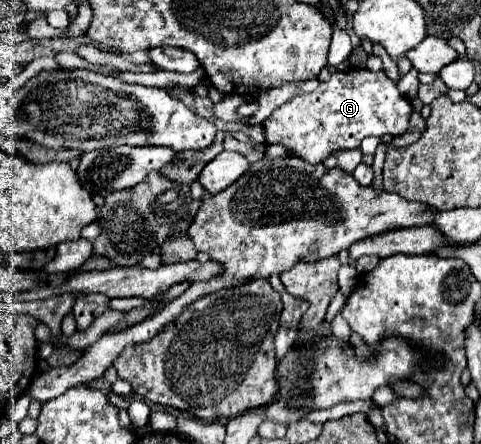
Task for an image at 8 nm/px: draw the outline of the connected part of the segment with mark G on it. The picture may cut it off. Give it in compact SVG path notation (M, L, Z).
M351 68L347 72L333 72L329 80L321 82L317 90L309 94L299 94L293 100L285 102L279 106L265 122L263 122L263 132L265 132L265 142L267 144L283 144L289 148L293 154L303 158L305 162L319 164L327 156L339 150L353 150L361 146L361 140L367 136L401 136L409 130L409 118L413 114L413 106L409 98L405 98L393 80L385 76L385 72L371 72L371 70L361 70L361 68Z

